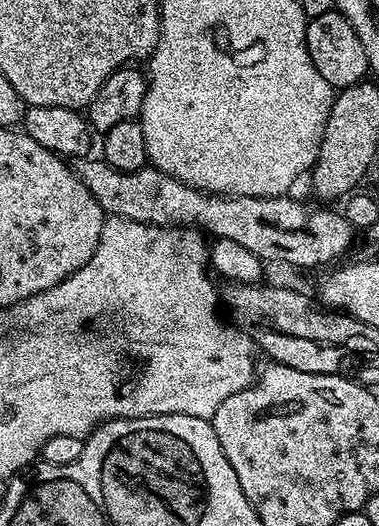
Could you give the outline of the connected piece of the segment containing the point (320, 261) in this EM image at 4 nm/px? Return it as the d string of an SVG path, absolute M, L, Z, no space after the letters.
M76 157L74 158L73 161L73 168L75 170L75 173L78 175L78 177L81 179L81 183L85 183L85 187L89 187L89 195L93 195L93 199L97 199L97 203L101 208L103 209L104 214L113 216L113 217L124 217L125 219L129 219L130 221L136 221L137 223L145 223L146 225L161 225L164 227L194 227L200 231L204 231L206 234L209 234L212 238L220 237L221 239L233 239L237 243L241 243L241 247L246 247L248 251L253 251L253 255L257 255L264 261L264 263L271 263L271 261L280 261L281 264L283 265L296 265L297 268L299 269L315 269L318 267L318 265L327 265L330 266L332 263L338 262L340 259L338 257L343 257L346 255L347 252L350 251L351 249L351 244L354 243L355 237L357 237L357 230L352 227L352 225L349 223L349 219L345 219L342 215L342 212L335 211L335 213L330 213L329 210L330 208L327 207L319 207L323 209L314 209L313 206L311 205L302 205L301 202L299 201L294 201L294 196L291 195L284 195L282 197L228 197L226 195L216 195L213 193L205 193L201 189L195 188L193 185L186 185L185 183L181 183L177 178L169 176L167 173L162 173L159 169L156 169L154 167L144 167L142 169L138 169L137 171L129 171L128 173L122 173L121 171L117 171L113 167L109 167L108 165L105 164L102 159L95 159L95 161L91 161L92 159L88 159L87 157Z

